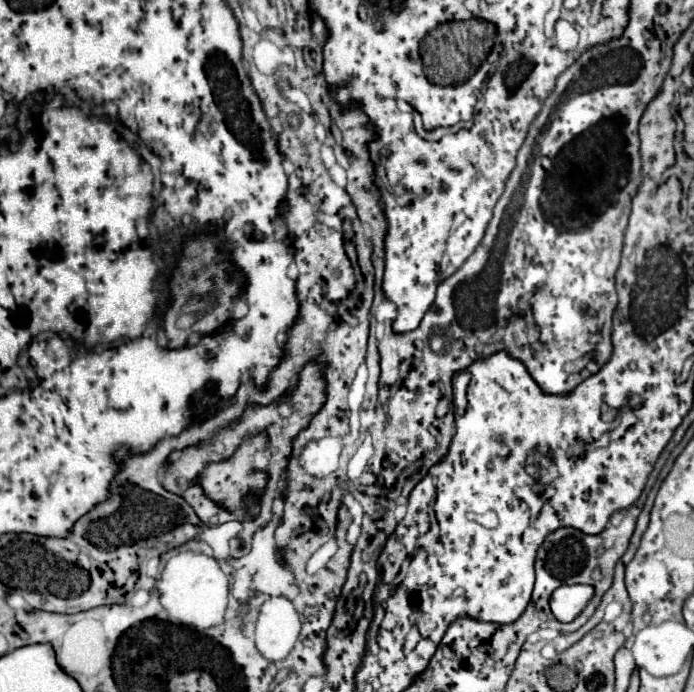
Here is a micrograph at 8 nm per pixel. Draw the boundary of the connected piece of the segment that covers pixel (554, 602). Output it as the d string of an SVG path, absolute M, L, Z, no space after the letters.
M587 584L561 586L551 594L551 612L559 622L573 622L583 612L593 594L595 588Z

